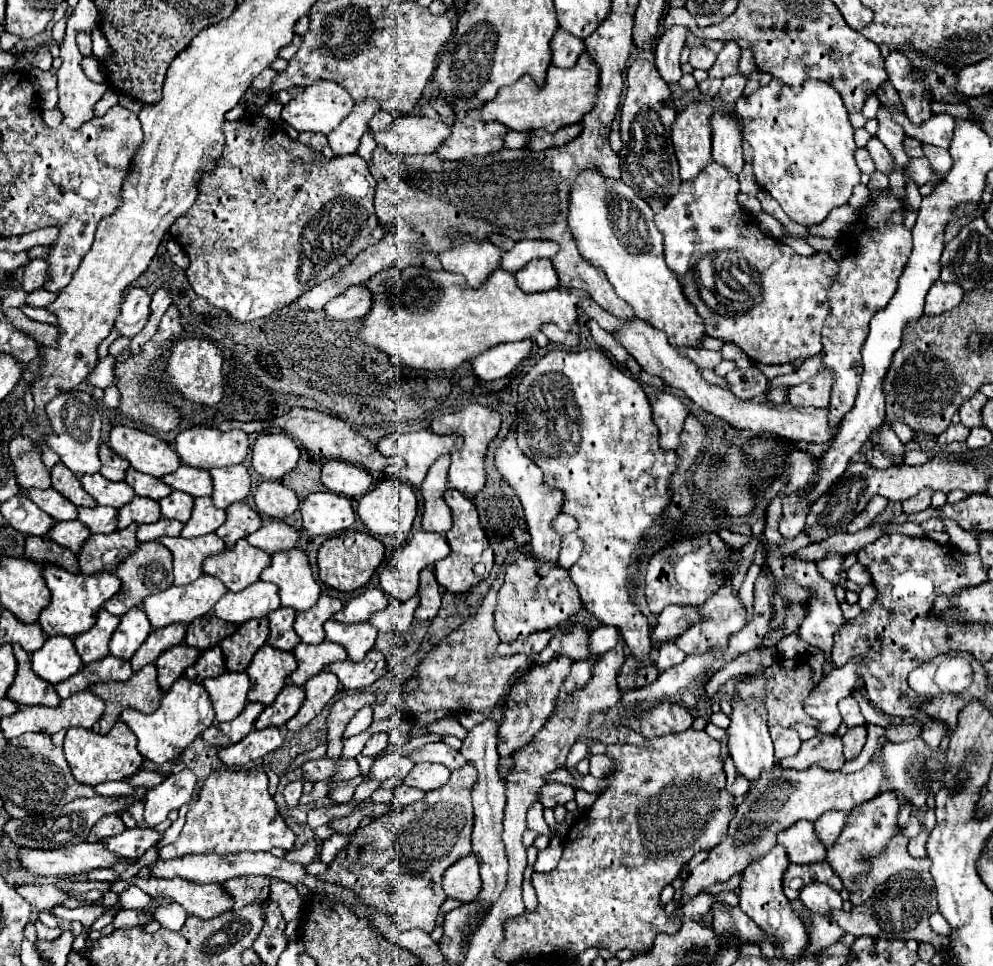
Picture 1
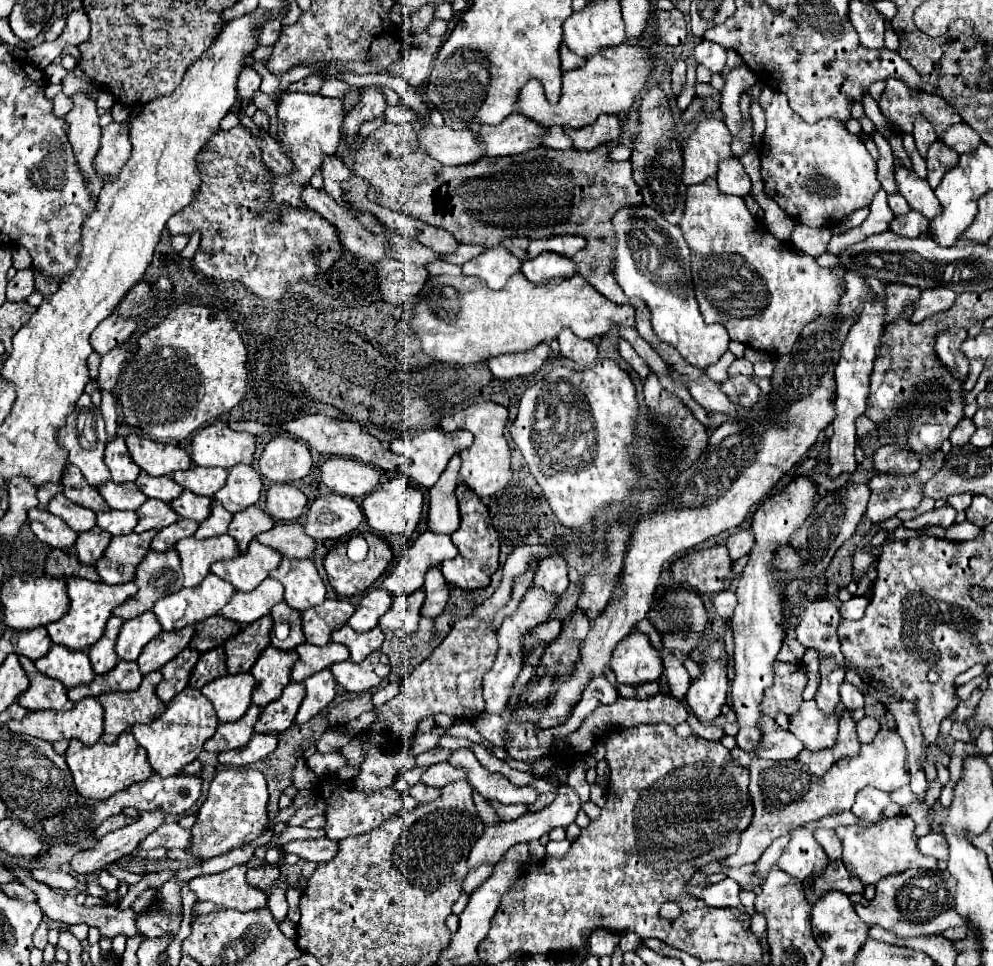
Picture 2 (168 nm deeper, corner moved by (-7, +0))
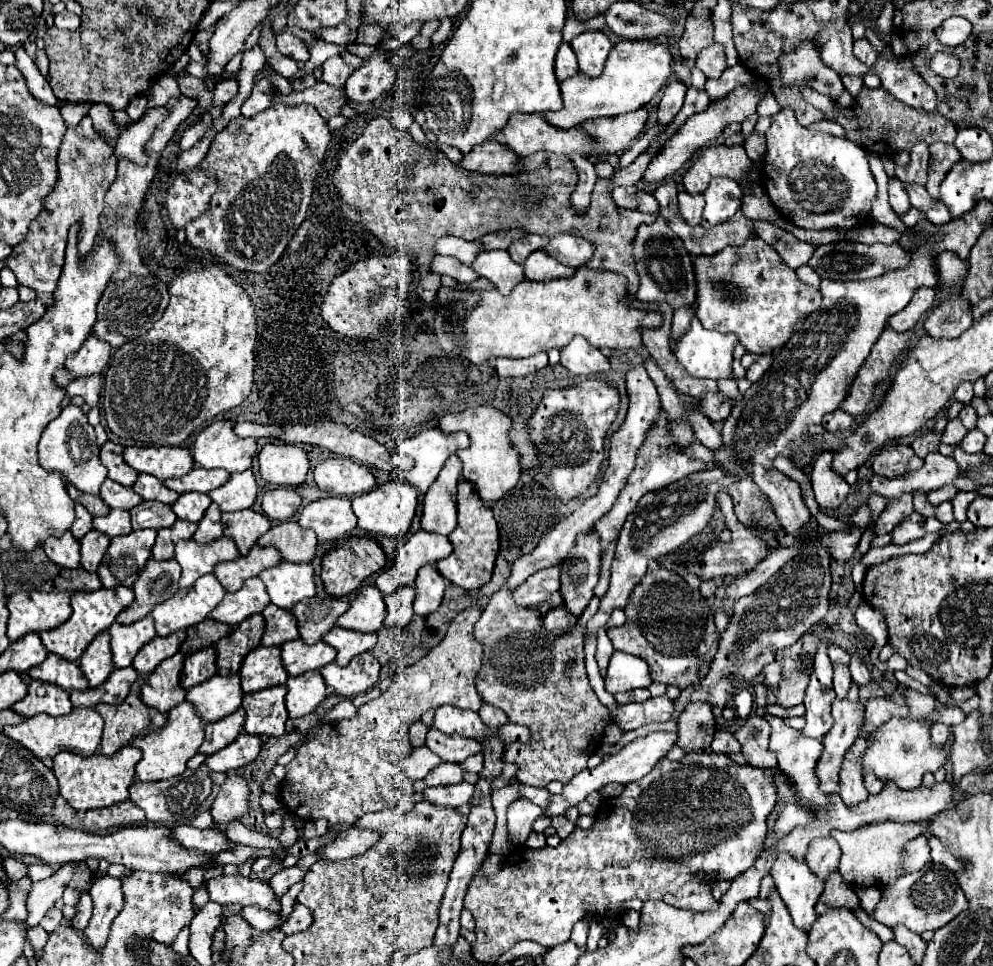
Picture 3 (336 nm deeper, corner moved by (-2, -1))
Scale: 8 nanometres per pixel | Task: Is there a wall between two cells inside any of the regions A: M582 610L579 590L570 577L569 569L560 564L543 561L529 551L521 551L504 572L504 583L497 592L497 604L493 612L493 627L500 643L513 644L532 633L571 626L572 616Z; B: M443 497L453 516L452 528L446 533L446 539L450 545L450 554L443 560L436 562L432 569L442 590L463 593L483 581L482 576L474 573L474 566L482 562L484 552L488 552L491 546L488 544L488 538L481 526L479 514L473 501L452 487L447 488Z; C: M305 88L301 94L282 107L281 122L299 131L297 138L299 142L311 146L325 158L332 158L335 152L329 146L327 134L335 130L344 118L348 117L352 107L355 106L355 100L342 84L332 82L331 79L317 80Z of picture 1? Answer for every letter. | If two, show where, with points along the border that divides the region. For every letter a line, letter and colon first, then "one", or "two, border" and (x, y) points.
A: one
B: one
C: two, border (299, 131), (321, 132), (326, 135)

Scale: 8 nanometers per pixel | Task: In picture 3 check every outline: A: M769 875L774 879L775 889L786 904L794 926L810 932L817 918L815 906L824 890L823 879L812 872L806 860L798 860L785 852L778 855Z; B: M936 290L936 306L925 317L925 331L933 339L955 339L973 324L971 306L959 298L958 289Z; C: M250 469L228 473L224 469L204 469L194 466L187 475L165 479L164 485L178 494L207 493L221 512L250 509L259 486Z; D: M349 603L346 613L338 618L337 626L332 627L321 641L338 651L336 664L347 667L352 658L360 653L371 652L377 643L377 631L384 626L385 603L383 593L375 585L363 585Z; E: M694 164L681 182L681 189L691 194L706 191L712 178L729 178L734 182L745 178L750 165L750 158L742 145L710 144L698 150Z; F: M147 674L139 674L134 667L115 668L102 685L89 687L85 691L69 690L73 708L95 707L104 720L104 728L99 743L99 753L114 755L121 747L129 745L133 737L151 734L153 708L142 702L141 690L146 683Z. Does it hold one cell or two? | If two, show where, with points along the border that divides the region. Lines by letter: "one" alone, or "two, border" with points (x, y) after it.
A: one
B: one
C: two, border (230, 474), (225, 482), (207, 493)
D: two, border (337, 626), (362, 632), (376, 632)
E: one
F: two, border (139, 674), (121, 702), (116, 704), (98, 702), (94, 706)

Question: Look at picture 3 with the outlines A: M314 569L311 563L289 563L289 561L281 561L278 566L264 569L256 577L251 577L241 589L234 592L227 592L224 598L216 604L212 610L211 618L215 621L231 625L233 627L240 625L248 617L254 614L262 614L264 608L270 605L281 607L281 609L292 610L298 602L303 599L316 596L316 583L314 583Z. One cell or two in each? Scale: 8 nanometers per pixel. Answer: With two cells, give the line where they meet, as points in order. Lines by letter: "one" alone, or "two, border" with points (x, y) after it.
A: two, border (256, 576), (262, 581), (271, 601)

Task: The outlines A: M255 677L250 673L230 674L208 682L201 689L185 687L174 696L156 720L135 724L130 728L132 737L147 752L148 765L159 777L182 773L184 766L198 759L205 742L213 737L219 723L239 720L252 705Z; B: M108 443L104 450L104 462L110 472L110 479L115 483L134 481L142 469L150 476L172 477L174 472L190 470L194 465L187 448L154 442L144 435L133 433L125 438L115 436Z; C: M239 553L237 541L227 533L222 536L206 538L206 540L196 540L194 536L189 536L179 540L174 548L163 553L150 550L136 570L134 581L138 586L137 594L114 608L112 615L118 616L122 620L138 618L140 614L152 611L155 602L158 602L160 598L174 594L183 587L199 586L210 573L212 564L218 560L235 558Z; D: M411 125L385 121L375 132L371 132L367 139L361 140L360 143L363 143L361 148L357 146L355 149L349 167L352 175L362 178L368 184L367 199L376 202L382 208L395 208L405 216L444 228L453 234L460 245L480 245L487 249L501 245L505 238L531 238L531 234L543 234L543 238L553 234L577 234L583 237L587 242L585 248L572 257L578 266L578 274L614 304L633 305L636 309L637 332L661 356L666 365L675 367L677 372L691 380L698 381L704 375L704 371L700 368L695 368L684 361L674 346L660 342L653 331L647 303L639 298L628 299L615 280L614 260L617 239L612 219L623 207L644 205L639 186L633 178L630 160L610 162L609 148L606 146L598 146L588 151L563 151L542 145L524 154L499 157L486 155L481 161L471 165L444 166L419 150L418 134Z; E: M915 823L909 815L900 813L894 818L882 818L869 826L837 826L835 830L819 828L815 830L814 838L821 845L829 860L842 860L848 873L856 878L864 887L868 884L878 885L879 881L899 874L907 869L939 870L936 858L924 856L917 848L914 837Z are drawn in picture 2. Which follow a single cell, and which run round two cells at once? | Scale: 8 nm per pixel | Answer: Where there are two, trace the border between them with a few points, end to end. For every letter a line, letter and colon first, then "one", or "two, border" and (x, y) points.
A: two, border (200, 689), (202, 695), (214, 707), (214, 712), (219, 722)
B: two, border (125, 438), (125, 444), (130, 457), (142, 468)
C: two, border (174, 547), (179, 556), (184, 586)
D: one
E: two, border (834, 830), (841, 843), (841, 859)

